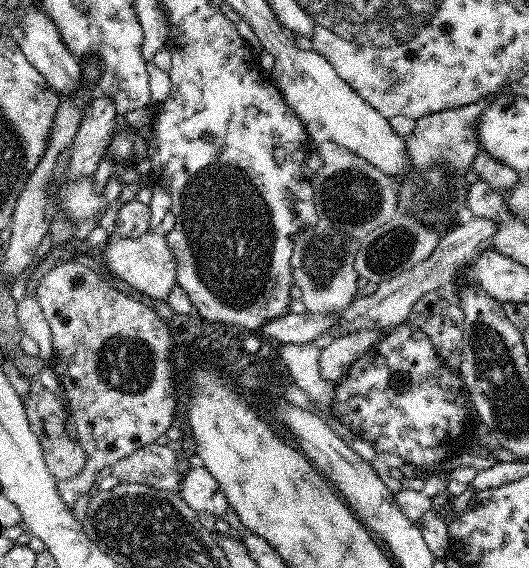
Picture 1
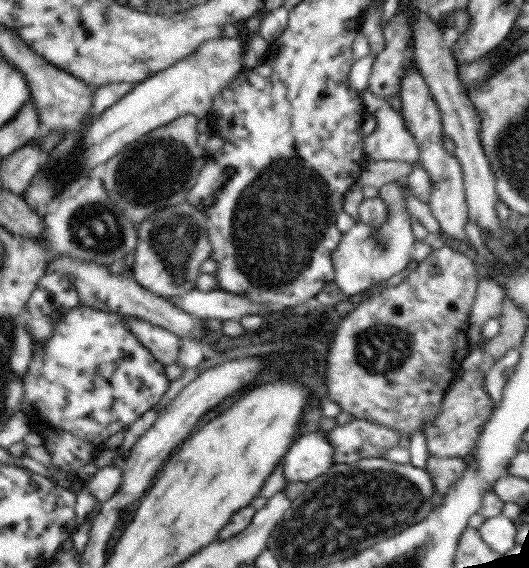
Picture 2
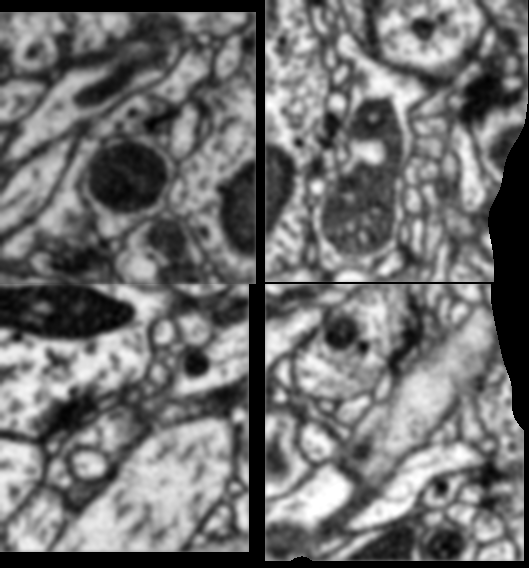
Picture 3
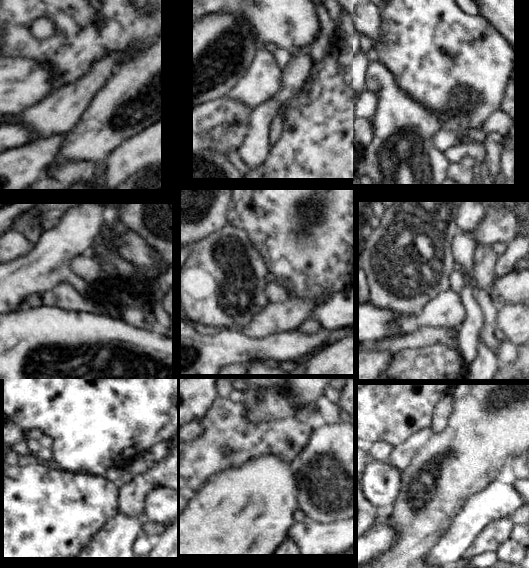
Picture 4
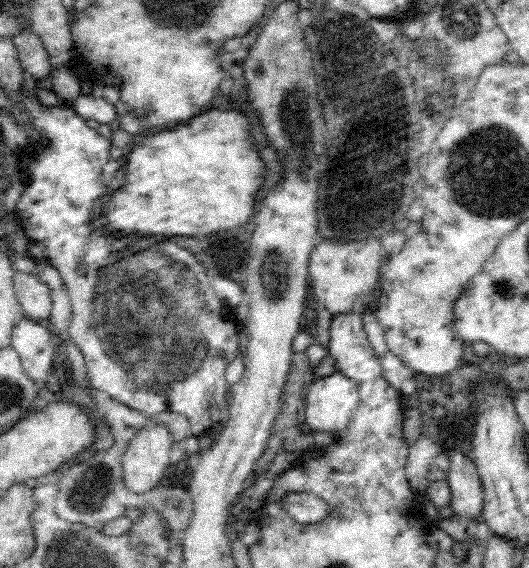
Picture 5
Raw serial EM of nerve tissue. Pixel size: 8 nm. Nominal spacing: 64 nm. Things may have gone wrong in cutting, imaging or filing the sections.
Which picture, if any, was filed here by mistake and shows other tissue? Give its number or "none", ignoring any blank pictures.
5

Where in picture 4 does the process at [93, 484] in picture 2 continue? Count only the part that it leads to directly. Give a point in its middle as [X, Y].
[160, 505]

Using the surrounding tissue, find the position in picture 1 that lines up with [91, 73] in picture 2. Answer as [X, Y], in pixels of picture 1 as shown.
[427, 108]

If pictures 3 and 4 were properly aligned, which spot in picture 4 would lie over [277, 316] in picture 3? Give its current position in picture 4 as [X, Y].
[330, 348]

